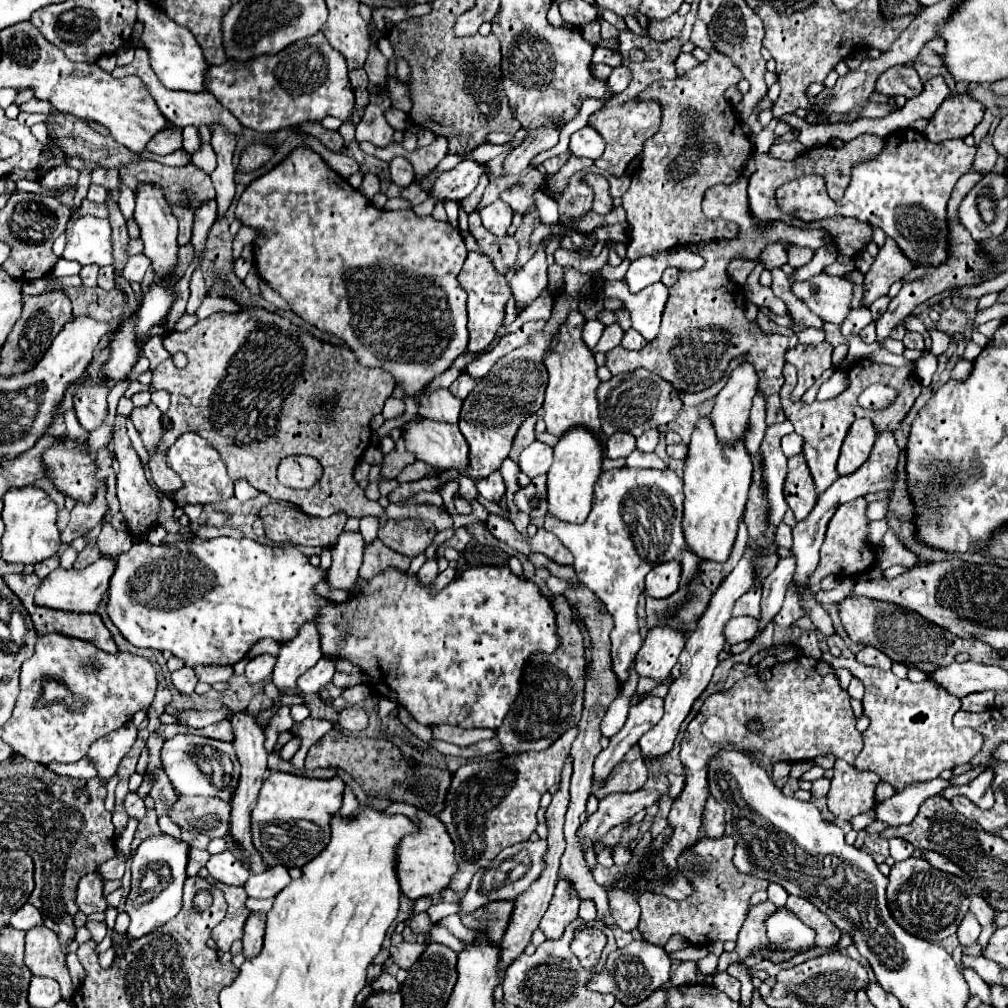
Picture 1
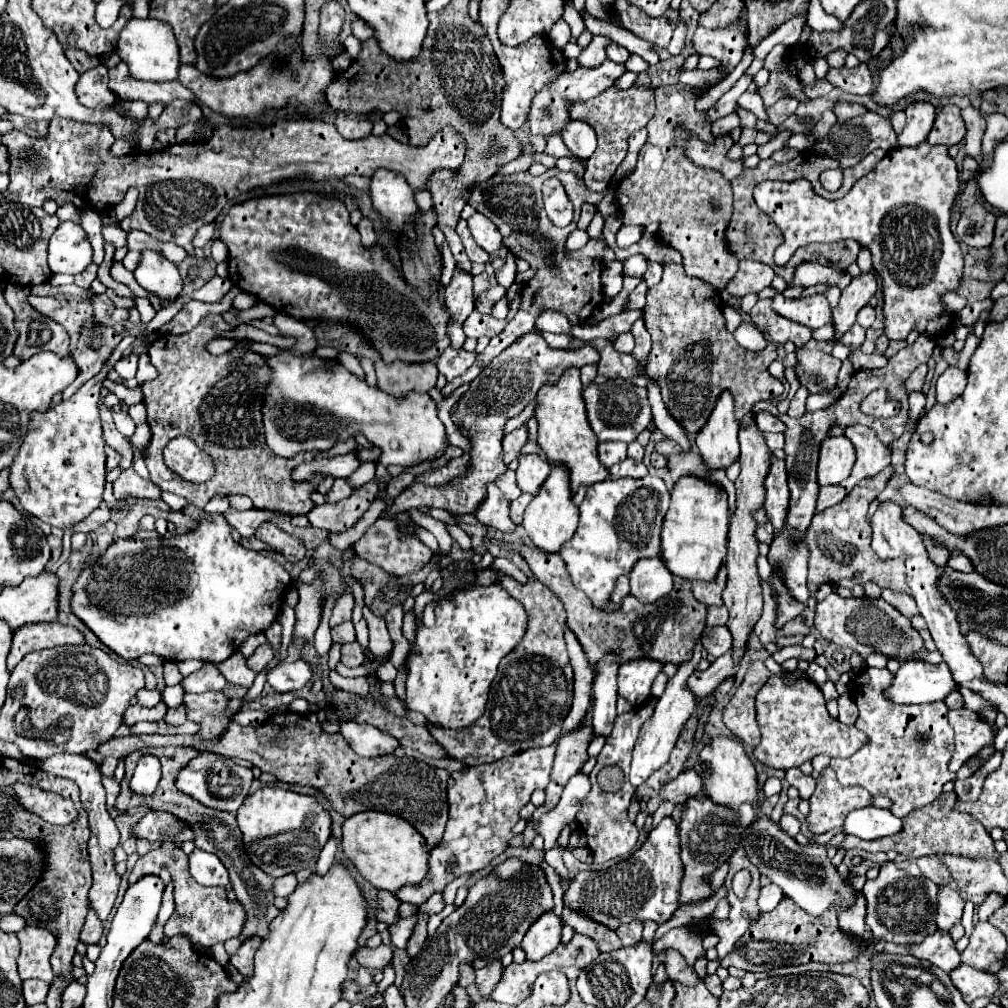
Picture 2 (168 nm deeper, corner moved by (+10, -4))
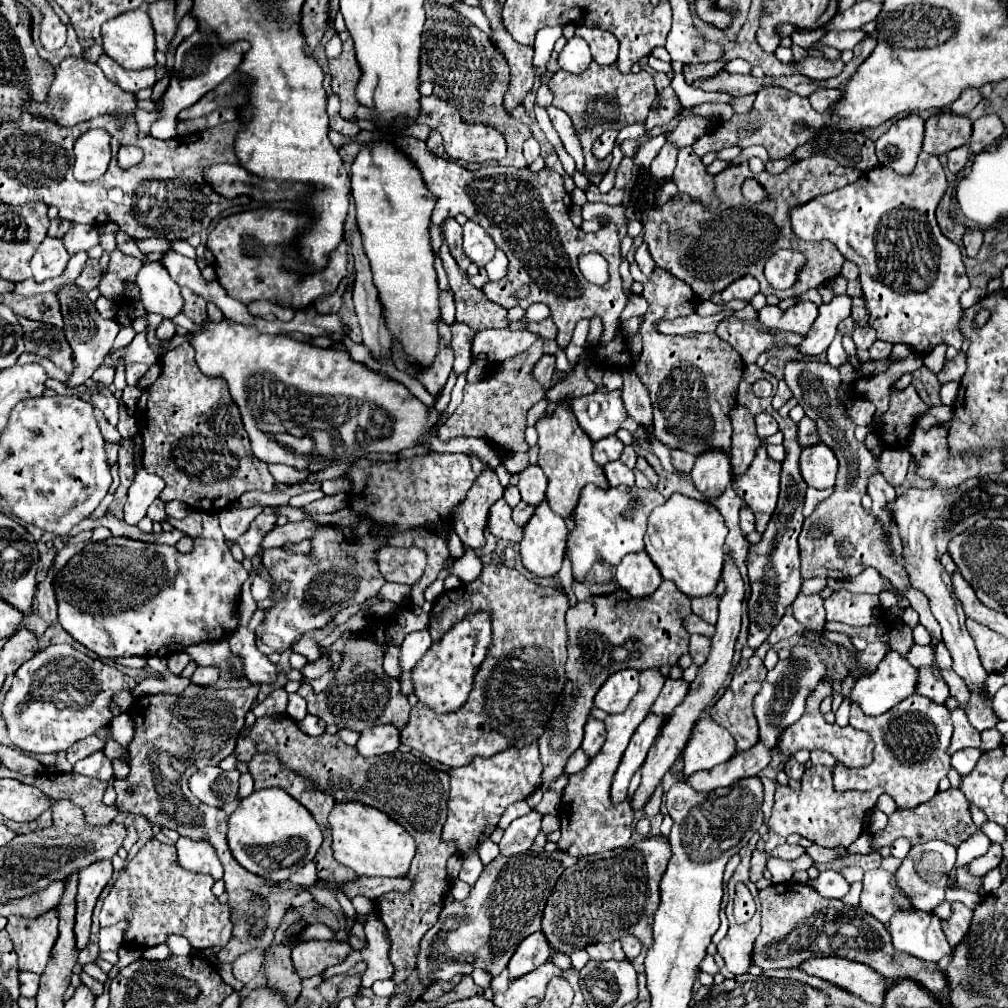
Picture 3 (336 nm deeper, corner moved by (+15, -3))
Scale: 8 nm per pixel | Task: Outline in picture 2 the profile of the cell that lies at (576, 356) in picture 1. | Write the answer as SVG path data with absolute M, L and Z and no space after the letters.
M567 369L555 385L545 385L539 395L539 407L535 417L539 421L539 445L547 453L551 465L563 465L569 471L569 485L571 493L575 495L581 485L593 485L605 481L609 477L609 469L601 465L597 459L597 437L593 437L587 417L585 417L585 403L583 403L583 387L579 379L579 369Z

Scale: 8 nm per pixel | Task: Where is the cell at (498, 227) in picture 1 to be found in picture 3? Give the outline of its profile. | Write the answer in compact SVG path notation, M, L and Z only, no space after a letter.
M468 220L464 224L464 254L474 264L478 264L478 268L482 268L494 258L494 252L496 252L496 244L488 236L488 232L480 224Z

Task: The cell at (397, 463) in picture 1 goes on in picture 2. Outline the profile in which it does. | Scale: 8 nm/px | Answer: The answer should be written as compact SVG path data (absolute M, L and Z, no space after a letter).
M373 479L369 485L363 485L361 489L353 491L349 499L343 499L333 505L317 505L307 515L291 517L291 523L295 527L315 527L325 529L329 533L341 533L349 527L353 527L361 515L369 509L369 505L375 499L375 493L379 491L377 481Z

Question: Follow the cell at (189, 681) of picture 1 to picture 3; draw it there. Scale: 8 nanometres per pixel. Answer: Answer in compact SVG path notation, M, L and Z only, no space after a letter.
M198 666L196 672L192 674L192 684L198 684L198 686L212 686L218 682L218 668L202 668Z

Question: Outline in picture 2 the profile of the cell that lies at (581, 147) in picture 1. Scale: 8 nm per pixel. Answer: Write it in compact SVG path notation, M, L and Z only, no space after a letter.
M571 119L565 129L561 131L565 145L569 147L569 151L581 159L589 159L597 147L597 137L595 131L589 123L585 121L577 121Z

